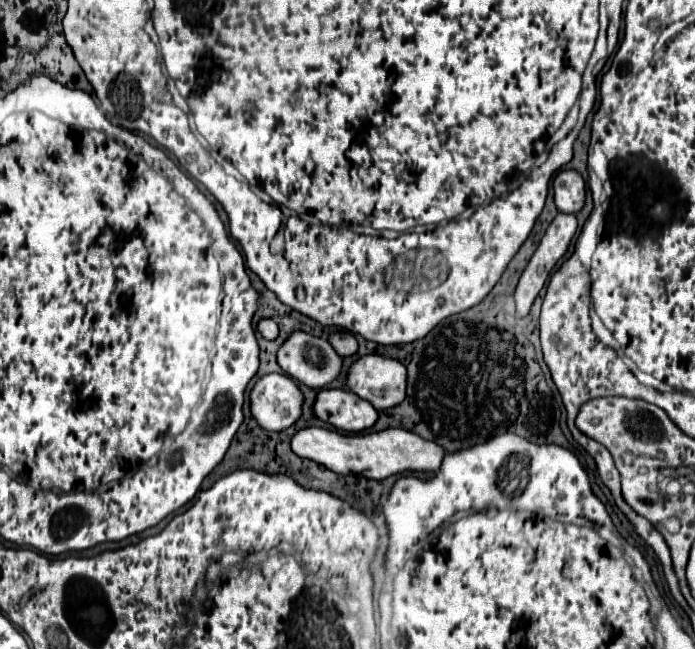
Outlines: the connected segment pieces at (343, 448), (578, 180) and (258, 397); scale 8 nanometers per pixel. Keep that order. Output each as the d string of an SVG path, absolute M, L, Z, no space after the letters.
M308 427L300 429L292 437L292 451L300 457L326 465L334 473L362 475L368 479L386 479L404 471L436 471L444 457L442 447L404 429L384 429L368 435L342 435L327 428Z
M564 169L554 177L554 201L562 213L578 213L584 205L586 185L578 171Z
M268 373L250 391L250 413L266 431L290 427L302 413L302 393L284 373Z

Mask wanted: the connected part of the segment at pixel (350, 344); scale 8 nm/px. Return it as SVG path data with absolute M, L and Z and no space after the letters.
M334 331L328 335L328 339L330 339L330 345L334 347L334 351L342 357L354 355L358 349L358 343L350 331Z

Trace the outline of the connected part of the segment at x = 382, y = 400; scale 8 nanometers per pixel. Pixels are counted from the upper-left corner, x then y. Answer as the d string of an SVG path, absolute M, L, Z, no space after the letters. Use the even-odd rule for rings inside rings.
M364 355L348 367L346 383L350 391L370 401L376 411L382 411L404 401L406 367L390 357ZM372 391L382 391L382 395L378 397Z

